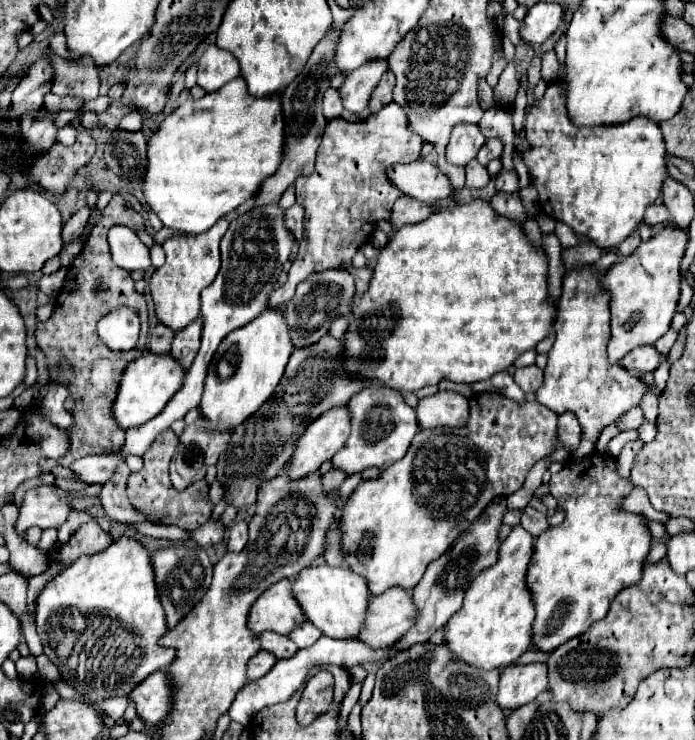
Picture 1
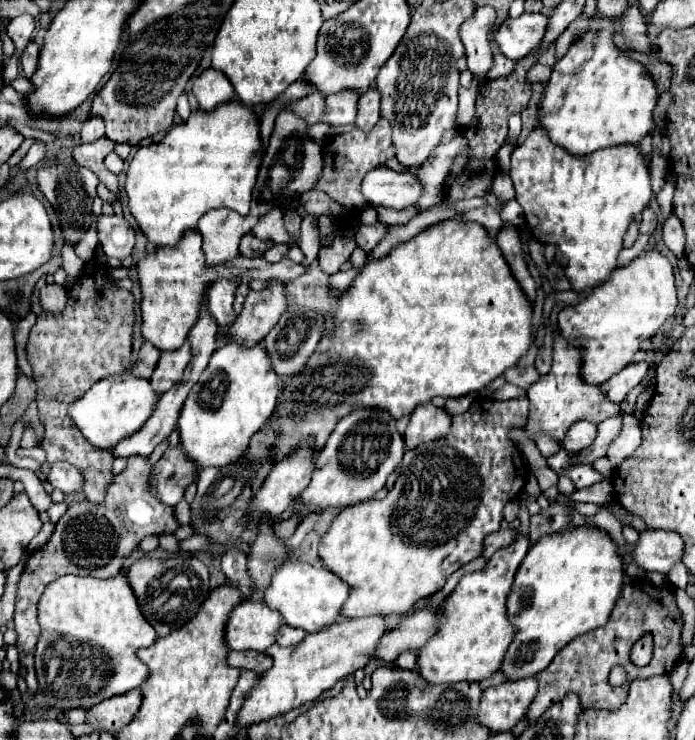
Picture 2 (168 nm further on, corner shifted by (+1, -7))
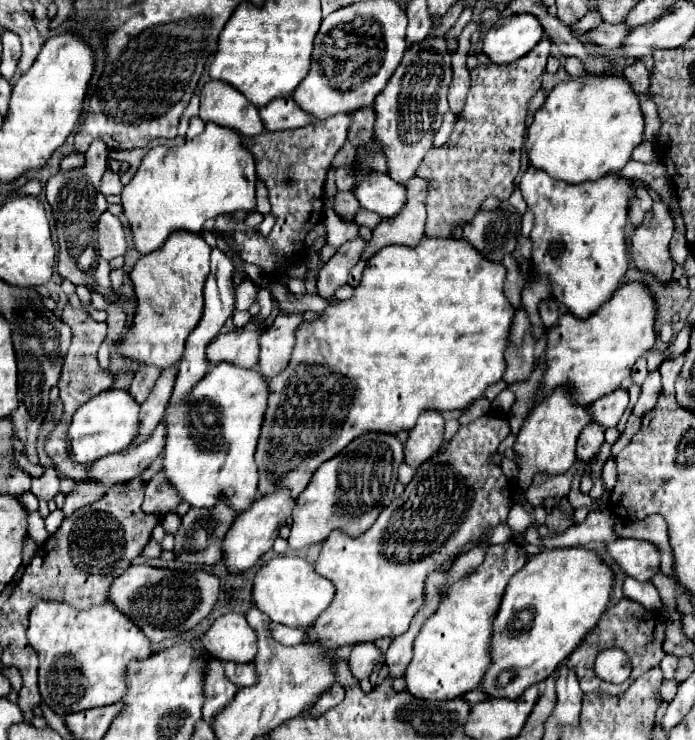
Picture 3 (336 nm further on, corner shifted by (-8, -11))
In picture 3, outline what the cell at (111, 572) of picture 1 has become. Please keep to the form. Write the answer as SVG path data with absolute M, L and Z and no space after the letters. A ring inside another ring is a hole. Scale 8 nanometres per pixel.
M38 600L30 612L30 630L28 640L36 648L40 658L40 694L48 704L48 668L60 660L60 656L68 656L72 660L72 668L80 672L80 700L68 708L68 714L108 706L120 702L124 696L124 672L132 658L148 658L152 654L150 638L120 612L112 602L94 604L92 608L78 610L68 602L60 600Z

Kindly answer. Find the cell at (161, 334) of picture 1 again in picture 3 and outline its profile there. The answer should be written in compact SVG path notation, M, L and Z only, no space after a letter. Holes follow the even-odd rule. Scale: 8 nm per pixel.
M140 364L140 370L136 372L134 380L132 380L132 386L130 386L130 394L138 400L138 402L144 402L150 394L150 390L154 388L156 380L160 376L160 368L156 366L148 366L148 364Z

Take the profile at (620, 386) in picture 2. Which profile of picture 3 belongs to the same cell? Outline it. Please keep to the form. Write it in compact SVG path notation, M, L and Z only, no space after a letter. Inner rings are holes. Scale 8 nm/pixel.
M618 388L616 392L610 392L608 396L602 396L600 400L596 400L592 406L590 406L590 412L592 412L592 420L602 424L604 428L610 428L610 426L616 426L618 420L622 418L626 406L628 406L628 390L624 388Z

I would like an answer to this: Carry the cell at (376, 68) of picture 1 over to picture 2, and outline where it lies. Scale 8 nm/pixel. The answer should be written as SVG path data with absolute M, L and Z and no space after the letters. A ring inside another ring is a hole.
M337 92L325 98L325 110L321 114L323 124L329 126L343 126L355 122L355 104L359 96L355 92Z

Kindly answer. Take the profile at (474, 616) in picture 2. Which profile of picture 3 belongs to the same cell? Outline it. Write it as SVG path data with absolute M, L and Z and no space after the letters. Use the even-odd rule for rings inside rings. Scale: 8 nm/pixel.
M514 540L490 546L482 566L446 592L438 612L424 622L416 636L414 658L404 672L408 692L424 700L452 700L480 686L492 660L490 646L496 612L510 578L524 564L526 554Z

